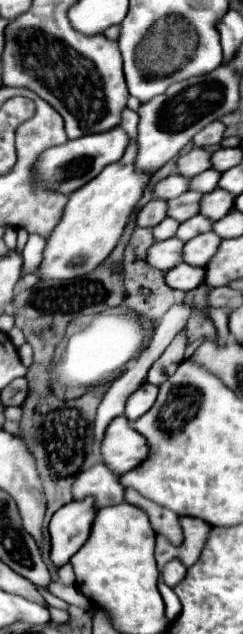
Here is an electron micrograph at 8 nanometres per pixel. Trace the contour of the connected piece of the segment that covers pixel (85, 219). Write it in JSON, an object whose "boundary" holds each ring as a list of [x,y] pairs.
{"boundary":[[[124,110],[122,124],[124,132],[128,134],[130,142],[126,146],[124,156],[108,164],[94,180],[90,180],[86,186],[70,194],[70,200],[64,208],[64,218],[54,228],[52,236],[46,240],[44,260],[40,264],[38,274],[42,278],[78,278],[88,272],[92,272],[98,264],[102,264],[110,252],[116,248],[120,236],[124,234],[126,224],[130,222],[130,216],[138,204],[138,200],[144,194],[144,188],[150,184],[154,172],[144,172],[136,168],[136,130],[138,130],[138,114],[132,110]]]}

